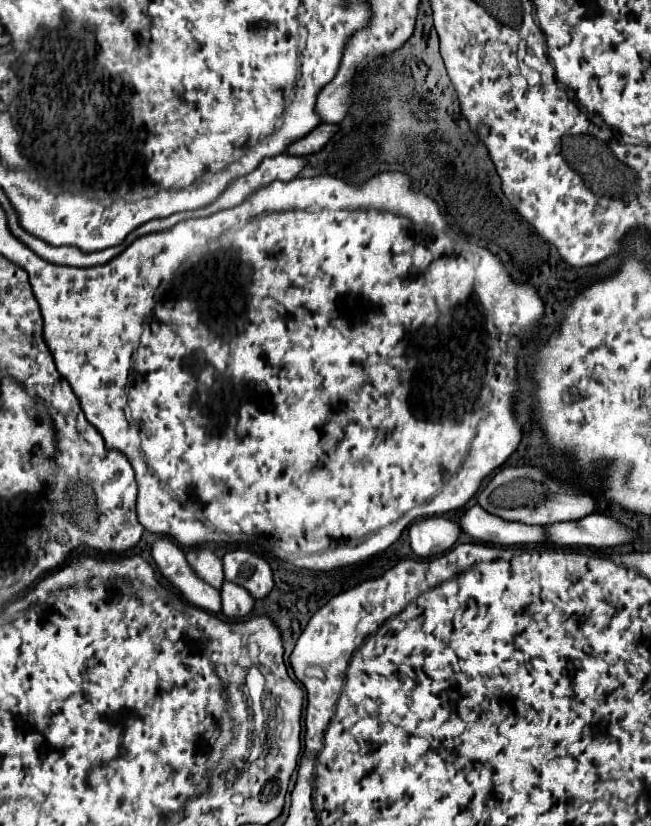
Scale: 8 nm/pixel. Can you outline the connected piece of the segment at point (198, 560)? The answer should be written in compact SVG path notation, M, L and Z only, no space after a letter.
M192 547L192 549L188 549L186 559L192 565L192 569L198 573L200 579L204 579L206 583L220 589L220 585L224 581L224 571L222 571L222 559L220 557L216 557L206 547Z

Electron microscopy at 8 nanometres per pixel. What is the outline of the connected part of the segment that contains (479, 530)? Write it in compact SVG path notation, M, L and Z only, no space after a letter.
M480 505L470 507L458 521L460 529L468 533L472 539L486 543L486 545L502 545L502 547L512 547L512 545L524 545L524 543L542 543L546 541L544 537L544 527L536 525L520 525L512 521L504 521L496 515L486 513Z

